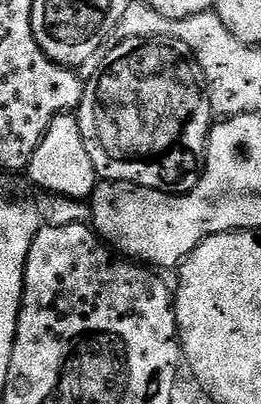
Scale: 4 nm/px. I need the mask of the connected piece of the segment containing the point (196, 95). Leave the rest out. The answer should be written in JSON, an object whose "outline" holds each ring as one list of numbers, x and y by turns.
{"outline":[[148,36,147,38,121,40,113,49,111,48,100,57,102,60,101,65,97,68,97,73,85,80,85,93,75,113,79,122,79,130,83,134,83,146,87,146,87,154,91,154,91,166,95,166,98,177,105,182,150,188,152,192,165,192,168,196,188,196,189,192,195,190,195,186,201,181,201,172,205,169,205,155,209,145,209,130,215,123,211,98,205,87,203,66,199,66,192,50,183,46,183,42,170,36]]}

